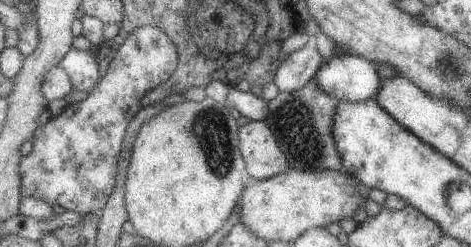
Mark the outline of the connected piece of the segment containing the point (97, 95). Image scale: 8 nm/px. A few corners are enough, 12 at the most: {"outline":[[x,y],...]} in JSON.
{"outline":[[132,33],[99,89],[37,129],[24,197],[86,215],[117,189],[129,126],[177,43]]}

